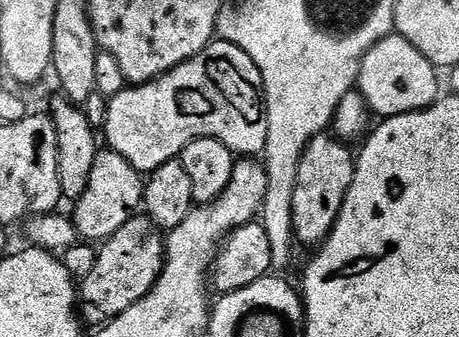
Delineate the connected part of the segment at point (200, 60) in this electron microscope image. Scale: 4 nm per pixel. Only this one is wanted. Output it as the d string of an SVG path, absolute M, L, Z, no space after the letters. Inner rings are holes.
M213 41L202 53L190 61L170 69L158 79L148 83L125 86L122 93L108 100L108 112L102 128L102 135L108 138L107 146L117 151L134 169L151 173L177 158L195 139L217 139L222 141L237 156L256 157L266 145L268 116L264 114L262 91L264 82L258 73L258 65L238 45Z

